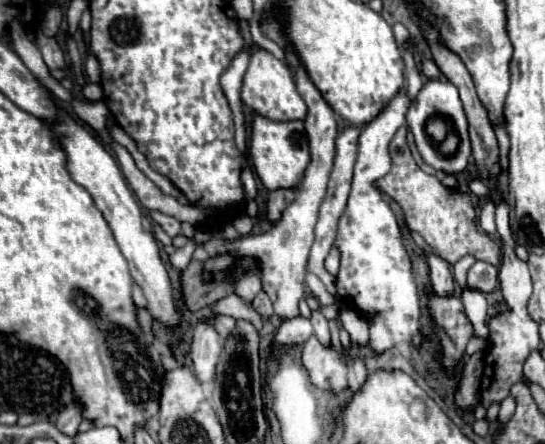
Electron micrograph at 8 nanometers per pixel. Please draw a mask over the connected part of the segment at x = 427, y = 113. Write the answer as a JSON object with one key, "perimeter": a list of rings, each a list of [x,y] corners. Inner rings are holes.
{"perimeter":[[[431,79],[423,85],[417,99],[411,103],[407,111],[407,125],[415,135],[415,145],[423,157],[423,161],[435,171],[443,171],[449,175],[457,175],[465,171],[471,159],[471,145],[467,133],[467,117],[463,111],[463,103],[459,99],[459,91],[447,79]],[[455,137],[457,145],[449,147],[447,139]]]}

